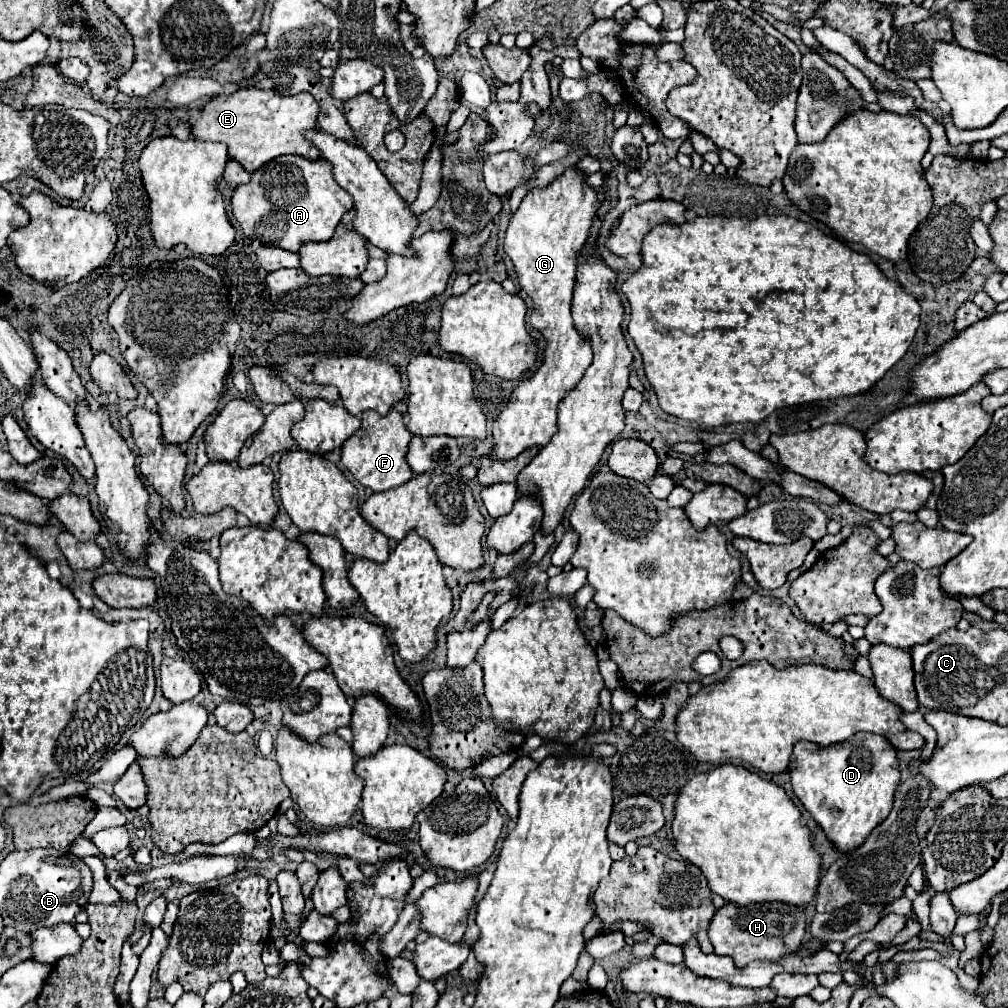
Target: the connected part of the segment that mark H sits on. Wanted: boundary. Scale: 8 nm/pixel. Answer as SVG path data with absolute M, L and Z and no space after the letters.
M726 903L712 917L708 937L716 955L728 955L736 967L746 967L750 961L776 961L786 953L796 953L806 933L804 909L790 903L752 903L746 907Z

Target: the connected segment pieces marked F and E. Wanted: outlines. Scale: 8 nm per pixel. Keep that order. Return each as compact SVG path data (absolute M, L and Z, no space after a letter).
M394 408L391 413L382 417L374 410L366 410L360 415L362 427L342 445L342 463L352 473L352 477L372 489L374 493L388 491L412 479L412 469L406 465L406 449L410 431L406 429L406 421Z
M244 87L238 89L234 95L216 95L212 97L200 113L200 119L196 119L190 127L190 133L198 141L220 141L228 145L230 159L240 163L246 171L256 171L270 159L284 155L284 153L296 153L310 159L318 159L320 153L310 145L302 133L306 129L316 127L318 117L318 105L308 93L298 95L280 95L278 91L270 89L258 89L258 87Z

